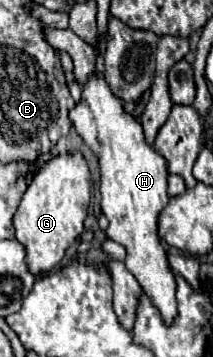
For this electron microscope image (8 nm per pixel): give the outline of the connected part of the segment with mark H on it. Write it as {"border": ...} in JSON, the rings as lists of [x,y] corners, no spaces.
{"border":[[[93,71],[81,85],[81,101],[71,109],[69,119],[79,137],[97,155],[101,171],[101,209],[109,219],[109,239],[121,243],[127,249],[127,269],[135,275],[143,291],[153,299],[153,305],[161,311],[165,323],[171,323],[177,315],[177,285],[167,263],[167,253],[161,247],[157,235],[157,217],[169,201],[167,161],[161,153],[155,151],[153,145],[145,141],[141,121],[125,111],[123,99],[113,95],[103,73],[97,75],[97,71]]]}

